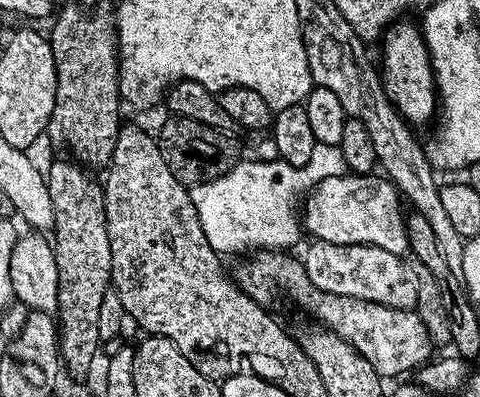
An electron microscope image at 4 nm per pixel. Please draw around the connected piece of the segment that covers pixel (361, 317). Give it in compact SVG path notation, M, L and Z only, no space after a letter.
M257 251L252 254L253 270L249 277L239 281L247 296L269 303L273 289L281 288L299 308L313 313L314 322L351 343L355 351L359 351L359 355L363 355L363 359L367 359L367 363L371 363L371 367L375 367L375 371L385 379L397 377L400 373L412 374L434 356L433 340L427 335L427 327L423 327L423 319L419 319L416 309L396 309L374 301L319 291L307 275L304 260L297 258L296 261L281 253L284 252Z

